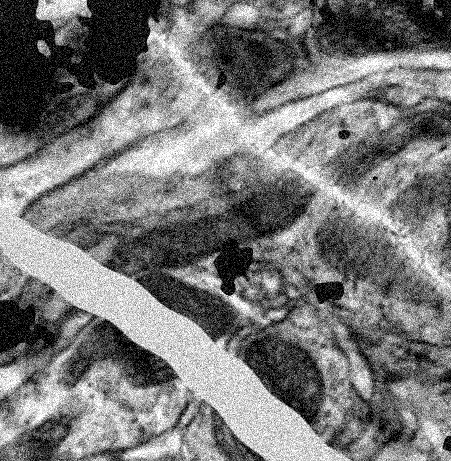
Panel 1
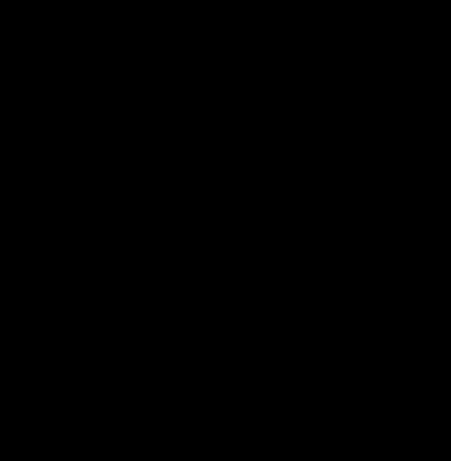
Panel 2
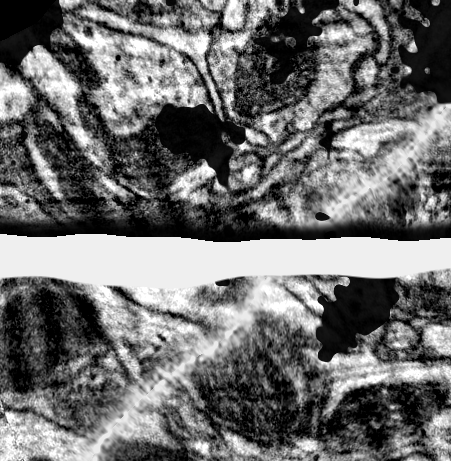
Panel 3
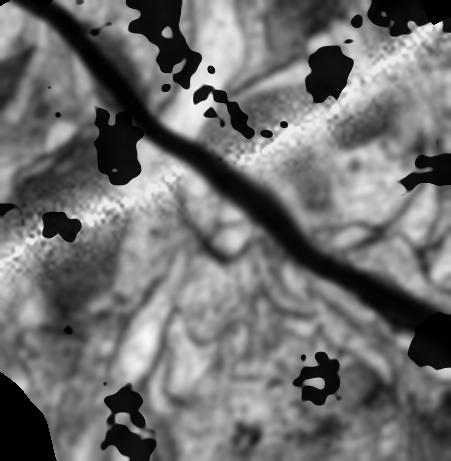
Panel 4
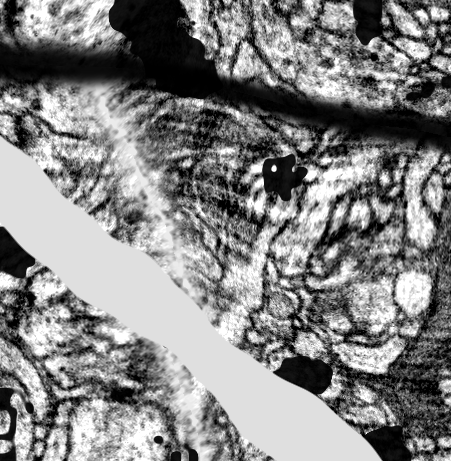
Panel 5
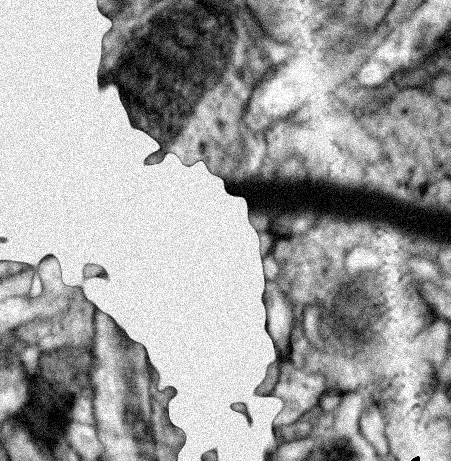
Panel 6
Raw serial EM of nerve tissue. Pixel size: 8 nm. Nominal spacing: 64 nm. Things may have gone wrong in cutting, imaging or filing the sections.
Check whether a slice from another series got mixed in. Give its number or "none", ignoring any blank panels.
5

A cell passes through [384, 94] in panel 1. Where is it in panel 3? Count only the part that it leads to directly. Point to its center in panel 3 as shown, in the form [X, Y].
[402, 335]

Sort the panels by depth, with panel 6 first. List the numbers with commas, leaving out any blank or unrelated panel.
6, 4, 3, 1

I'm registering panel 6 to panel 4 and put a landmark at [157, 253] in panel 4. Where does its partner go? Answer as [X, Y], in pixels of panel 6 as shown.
[217, 135]

